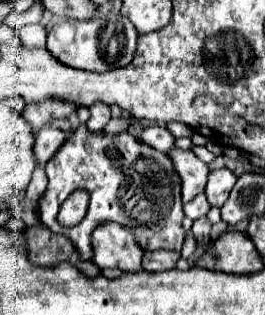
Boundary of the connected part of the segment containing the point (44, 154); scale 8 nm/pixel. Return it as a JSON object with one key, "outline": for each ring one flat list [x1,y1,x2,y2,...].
{"outline":[[45,125,37,131,37,143,35,143,35,159,39,165,45,165,57,151,59,147,67,141,69,133,61,131,57,127]]}

